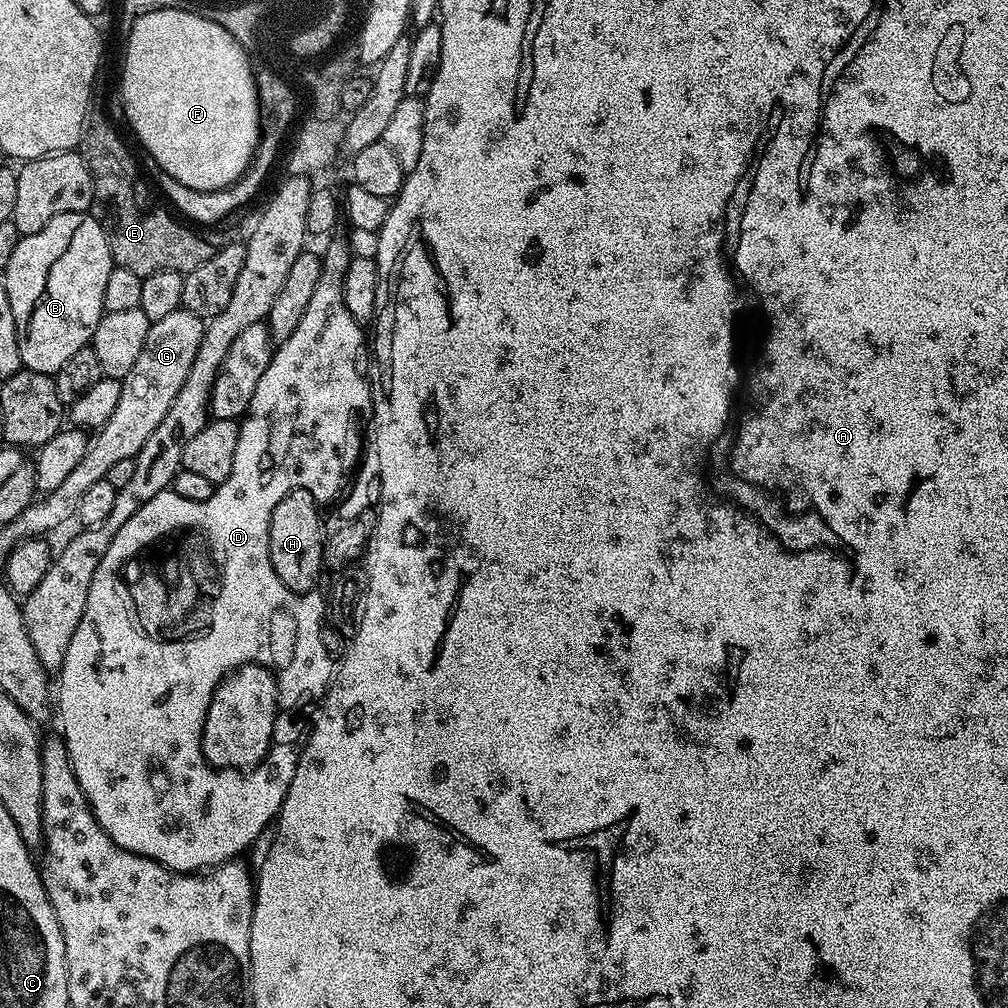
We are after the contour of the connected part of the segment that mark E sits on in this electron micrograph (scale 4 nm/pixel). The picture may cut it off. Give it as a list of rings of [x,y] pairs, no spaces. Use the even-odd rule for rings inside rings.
[[[89,115],[84,125],[82,155],[92,175],[90,212],[104,228],[115,267],[134,270],[141,278],[162,270],[187,274],[212,257],[213,245],[191,232],[196,230],[177,219],[167,207],[155,208],[140,193],[144,184],[136,173],[136,164],[106,117]]]

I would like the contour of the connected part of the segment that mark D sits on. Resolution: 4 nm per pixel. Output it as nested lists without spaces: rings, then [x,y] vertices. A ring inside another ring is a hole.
[[[336,234],[336,235],[333,235],[333,236],[332,236],[332,237],[331,237],[331,239],[329,239],[329,240],[328,240],[328,241],[327,241],[327,244],[328,244],[328,249],[326,249],[326,250],[325,250],[325,252],[322,252],[322,259],[321,259],[321,262],[320,262],[320,265],[321,265],[321,266],[322,266],[322,275],[321,275],[321,276],[320,276],[320,277],[318,277],[318,286],[314,286],[314,294],[313,294],[313,296],[312,296],[312,297],[311,297],[311,298],[310,298],[310,306],[309,306],[309,307],[308,307],[308,309],[307,309],[307,310],[306,310],[306,314],[302,314],[302,322],[298,322],[298,330],[294,330],[294,334],[290,334],[290,338],[286,338],[286,339],[285,339],[285,340],[284,340],[284,341],[283,341],[283,342],[282,342],[282,343],[281,343],[281,344],[280,344],[280,345],[279,345],[279,347],[277,347],[277,348],[276,348],[276,349],[275,349],[275,351],[273,351],[273,354],[272,354],[272,361],[271,361],[271,362],[270,362],[270,366],[269,366],[269,367],[268,367],[268,369],[267,369],[267,370],[266,370],[266,374],[262,374],[262,378],[258,378],[258,386],[254,386],[254,398],[250,398],[250,406],[249,406],[249,407],[248,407],[248,410],[247,410],[247,412],[245,412],[245,413],[244,413],[244,415],[243,415],[243,417],[242,417],[242,419],[241,419],[241,420],[240,420],[240,421],[239,421],[239,425],[240,425],[240,437],[239,437],[239,438],[238,438],[238,450],[234,450],[234,470],[233,470],[233,471],[232,471],[232,473],[231,473],[231,474],[230,474],[230,478],[226,478],[226,482],[222,482],[222,483],[221,483],[221,484],[218,484],[218,485],[215,485],[215,487],[213,487],[213,490],[212,490],[212,496],[211,496],[211,497],[210,497],[210,498],[206,498],[206,499],[205,499],[205,500],[203,500],[203,501],[202,501],[202,502],[190,502],[190,501],[189,501],[189,500],[187,500],[187,499],[186,499],[186,498],[178,498],[178,494],[174,494],[174,493],[173,493],[173,492],[171,492],[171,490],[165,490],[165,491],[162,491],[162,492],[159,492],[159,494],[157,494],[157,496],[155,496],[155,497],[154,497],[154,498],[150,498],[150,502],[146,502],[146,503],[145,503],[145,504],[141,504],[141,505],[140,505],[140,508],[139,508],[139,509],[138,509],[138,510],[137,510],[137,512],[135,512],[135,513],[134,513],[134,514],[133,514],[133,515],[132,515],[132,516],[131,516],[131,517],[130,517],[130,519],[128,519],[128,521],[126,521],[126,523],[125,523],[125,524],[124,524],[124,525],[123,525],[123,526],[122,526],[122,530],[118,530],[118,534],[114,534],[114,538],[113,538],[113,539],[112,539],[112,541],[111,541],[111,542],[110,542],[110,546],[109,546],[109,547],[108,547],[108,549],[107,549],[107,550],[106,550],[106,554],[105,554],[105,555],[104,555],[104,557],[103,557],[103,558],[102,558],[102,562],[98,562],[98,570],[94,570],[94,578],[93,578],[93,579],[92,579],[92,581],[91,581],[91,582],[90,582],[90,594],[89,594],[89,595],[88,595],[88,597],[87,597],[87,598],[86,598],[86,610],[82,610],[82,618],[81,618],[81,619],[80,619],[80,621],[79,621],[79,622],[78,622],[78,630],[74,630],[74,638],[70,638],[70,646],[66,646],[66,658],[65,658],[65,659],[64,659],[64,661],[63,661],[63,662],[62,662],[62,666],[61,666],[61,667],[60,667],[60,670],[59,670],[59,673],[58,673],[58,679],[60,679],[60,728],[61,728],[61,730],[60,730],[60,729],[59,729],[59,731],[60,731],[60,732],[61,732],[61,733],[62,733],[62,739],[63,739],[63,742],[64,742],[64,745],[65,745],[65,746],[66,746],[66,750],[67,750],[67,751],[68,751],[68,757],[69,757],[69,758],[70,758],[70,771],[71,771],[71,772],[72,772],[72,784],[76,784],[76,788],[80,788],[80,796],[84,796],[84,808],[88,808],[88,816],[92,816],[92,824],[101,824],[101,825],[102,825],[102,827],[104,827],[104,829],[105,829],[105,830],[106,830],[106,834],[107,834],[107,835],[108,835],[108,836],[109,836],[109,837],[110,837],[110,839],[111,839],[111,840],[113,840],[113,841],[114,841],[114,842],[115,842],[115,843],[116,843],[116,845],[117,845],[117,846],[118,846],[118,847],[120,847],[120,848],[124,848],[124,849],[125,849],[125,851],[127,851],[127,852],[128,852],[128,853],[132,853],[132,854],[134,854],[134,855],[138,855],[138,856],[145,856],[145,857],[146,857],[146,858],[150,858],[150,859],[151,859],[151,860],[156,860],[156,861],[157,861],[157,862],[159,862],[159,864],[165,864],[165,866],[167,866],[167,868],[170,868],[170,869],[172,869],[172,870],[173,870],[173,871],[176,871],[176,872],[192,872],[192,871],[195,871],[195,870],[204,870],[204,869],[207,869],[207,868],[208,868],[208,867],[209,867],[209,866],[215,866],[215,865],[218,865],[218,864],[223,864],[223,863],[224,863],[224,861],[226,861],[226,860],[230,860],[230,859],[233,859],[233,858],[234,858],[234,857],[237,857],[237,856],[238,856],[238,855],[239,855],[239,854],[240,854],[240,853],[238,853],[238,852],[240,852],[240,851],[242,851],[242,850],[243,850],[243,848],[244,848],[244,851],[245,851],[245,849],[247,849],[247,848],[248,848],[248,847],[251,847],[251,844],[253,844],[253,843],[254,843],[254,842],[255,842],[255,841],[256,841],[256,836],[257,836],[257,834],[259,834],[259,833],[260,833],[260,830],[261,830],[261,828],[263,828],[263,827],[264,827],[264,825],[265,825],[265,824],[267,824],[267,823],[269,823],[269,821],[271,821],[271,820],[272,820],[272,819],[273,819],[273,816],[272,816],[272,815],[271,815],[271,814],[269,814],[269,813],[268,813],[268,812],[258,812],[258,818],[256,818],[256,798],[274,798],[274,797],[276,797],[276,796],[280,796],[280,797],[281,797],[281,798],[282,798],[282,799],[285,799],[285,798],[286,798],[286,794],[287,794],[287,793],[288,793],[288,788],[287,788],[287,787],[286,787],[286,774],[284,774],[284,770],[286,770],[286,768],[280,768],[280,762],[278,762],[278,768],[272,768],[272,770],[270,770],[270,772],[268,772],[268,770],[264,770],[264,756],[266,756],[266,754],[268,754],[268,750],[270,750],[270,732],[296,732],[296,733],[297,733],[297,734],[298,734],[298,735],[300,735],[300,736],[301,736],[301,737],[303,737],[303,736],[304,736],[304,735],[305,735],[305,732],[306,732],[306,720],[305,720],[305,724],[304,724],[304,720],[303,720],[303,718],[302,718],[302,717],[300,717],[300,715],[302,715],[302,714],[303,714],[303,712],[304,712],[304,706],[303,706],[303,704],[302,704],[302,702],[303,702],[303,700],[308,700],[308,699],[310,699],[310,698],[311,698],[311,696],[316,696],[316,698],[320,698],[320,697],[323,697],[323,695],[324,695],[324,693],[325,693],[325,692],[327,692],[327,690],[328,690],[328,685],[329,685],[329,684],[331,684],[331,683],[332,683],[332,681],[333,681],[333,679],[334,679],[334,657],[333,657],[333,656],[331,656],[331,655],[330,655],[330,654],[325,654],[325,653],[324,653],[324,648],[320,648],[320,636],[316,636],[316,620],[320,620],[320,596],[316,596],[316,592],[307,592],[307,593],[308,593],[308,596],[292,596],[292,592],[288,592],[288,588],[284,588],[284,584],[278,584],[278,583],[277,583],[277,581],[276,581],[276,578],[275,578],[275,577],[274,577],[274,575],[272,575],[272,569],[270,569],[270,567],[269,567],[269,566],[268,566],[268,562],[267,562],[267,560],[265,560],[265,543],[266,543],[266,542],[267,542],[267,540],[268,540],[268,531],[269,531],[269,530],[270,530],[270,522],[271,522],[271,514],[272,514],[272,511],[273,511],[273,510],[274,510],[274,508],[275,508],[275,506],[277,506],[277,504],[278,504],[278,502],[281,502],[281,500],[282,500],[282,498],[284,498],[284,497],[286,497],[286,494],[290,494],[290,492],[291,492],[291,491],[292,491],[292,490],[294,490],[294,489],[295,489],[295,488],[301,488],[301,489],[302,489],[302,490],[308,490],[308,491],[309,491],[309,492],[310,492],[310,494],[312,494],[312,495],[313,495],[313,497],[314,497],[314,498],[315,498],[315,499],[316,499],[316,500],[317,500],[317,502],[324,502],[324,500],[332,500],[332,499],[333,499],[333,500],[332,500],[332,501],[335,501],[335,500],[336,500],[336,499],[337,499],[337,497],[336,497],[336,498],[335,498],[335,496],[336,496],[336,491],[341,491],[341,489],[343,489],[343,488],[344,488],[344,487],[345,487],[345,485],[344,485],[344,484],[343,484],[343,482],[342,482],[342,481],[340,481],[340,476],[341,476],[341,475],[342,475],[342,474],[346,474],[346,473],[347,473],[347,472],[349,472],[349,470],[350,470],[350,466],[351,466],[351,465],[352,465],[352,452],[356,452],[356,438],[355,438],[355,432],[354,432],[354,431],[352,431],[352,429],[351,429],[351,426],[353,426],[353,423],[354,423],[354,422],[355,422],[355,418],[354,418],[354,410],[357,410],[357,409],[360,409],[360,408],[368,408],[368,407],[370,407],[370,405],[371,405],[371,404],[372,404],[372,381],[371,381],[371,379],[370,379],[370,376],[369,376],[369,372],[370,372],[370,348],[369,348],[369,345],[368,345],[368,344],[367,344],[367,343],[366,343],[366,340],[365,340],[365,344],[364,344],[364,332],[363,332],[363,330],[362,330],[362,329],[360,329],[360,328],[363,328],[363,327],[362,327],[362,324],[361,324],[361,321],[358,321],[358,320],[355,320],[355,318],[353,318],[353,317],[352,317],[352,315],[351,315],[351,314],[350,314],[350,310],[346,310],[346,302],[345,302],[345,301],[344,301],[344,275],[345,275],[345,274],[346,274],[346,270],[347,270],[347,269],[348,269],[348,267],[349,267],[349,266],[350,266],[350,262],[351,262],[351,261],[352,261],[352,258],[353,258],[353,255],[352,255],[352,247],[351,247],[351,246],[350,246],[350,245],[348,245],[348,242],[347,242],[347,239],[345,239],[345,237],[344,237],[344,236],[343,236],[343,235],[342,235],[342,236],[341,236],[341,237],[340,237],[340,234]],[[256,660],[258,660],[258,662],[262,662],[262,666],[264,666],[264,670],[268,670],[268,672],[270,672],[270,674],[272,674],[272,676],[274,676],[274,678],[276,678],[276,682],[278,682],[278,690],[280,690],[280,696],[272,696],[272,694],[270,694],[270,682],[262,682],[262,686],[256,686]],[[256,732],[268,732],[268,738],[266,738],[266,746],[264,746],[264,750],[262,750],[262,754],[260,754],[260,756],[258,756],[258,758],[256,758]],[[254,764],[256,764],[256,798],[230,798],[230,778],[238,778],[238,776],[242,776],[242,780],[244,780],[244,778],[248,778],[248,782],[250,782],[250,780],[252,780],[252,778],[254,778],[254,774],[252,774],[252,770],[254,770]]]

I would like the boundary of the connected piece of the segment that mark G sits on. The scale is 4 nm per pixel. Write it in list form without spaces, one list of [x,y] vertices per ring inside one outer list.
[[[183,310],[152,321],[146,334],[146,342],[142,346],[142,354],[138,354],[138,362],[134,362],[130,374],[123,378],[114,414],[110,414],[103,428],[91,437],[82,462],[78,462],[78,466],[70,470],[66,480],[52,492],[41,495],[11,523],[11,531],[16,531],[17,537],[36,538],[41,534],[48,534],[44,532],[66,523],[68,519],[71,521],[75,517],[82,494],[86,494],[86,490],[90,490],[94,482],[105,479],[110,466],[122,462],[122,458],[135,458],[139,454],[146,438],[154,434],[154,426],[162,422],[178,390],[182,388],[182,382],[190,372],[190,362],[194,362],[194,354],[202,340],[204,325],[205,321]]]

